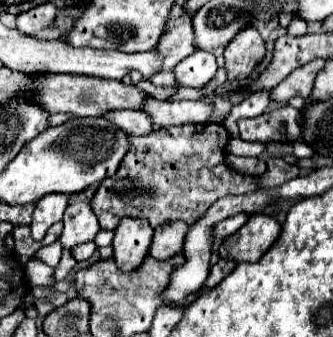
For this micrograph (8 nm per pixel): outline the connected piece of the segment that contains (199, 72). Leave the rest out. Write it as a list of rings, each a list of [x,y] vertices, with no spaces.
[[[197,50],[191,56],[187,56],[187,60],[181,60],[173,72],[181,86],[199,88],[199,86],[205,86],[215,76],[217,62],[211,52]]]

